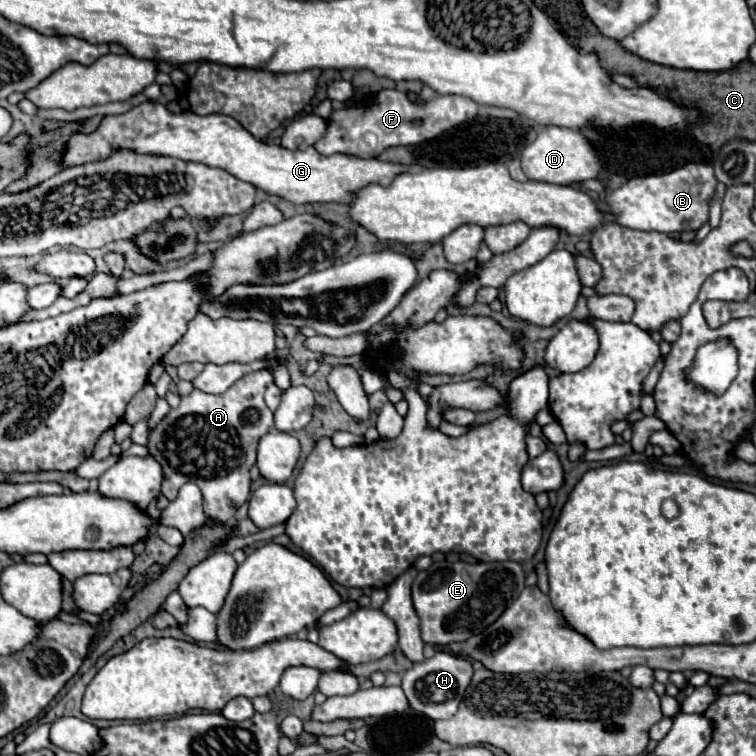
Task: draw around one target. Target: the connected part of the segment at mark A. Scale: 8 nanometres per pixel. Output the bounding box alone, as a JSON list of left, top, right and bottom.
[147,371,275,523]

